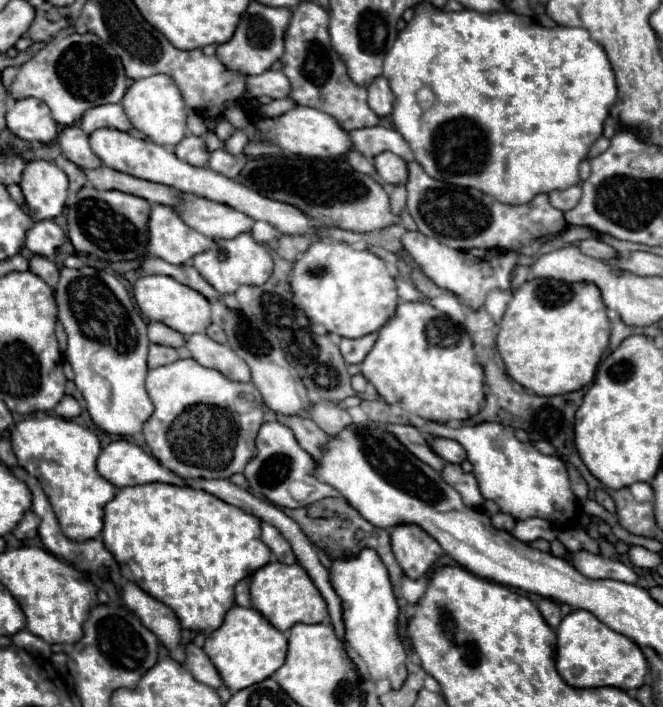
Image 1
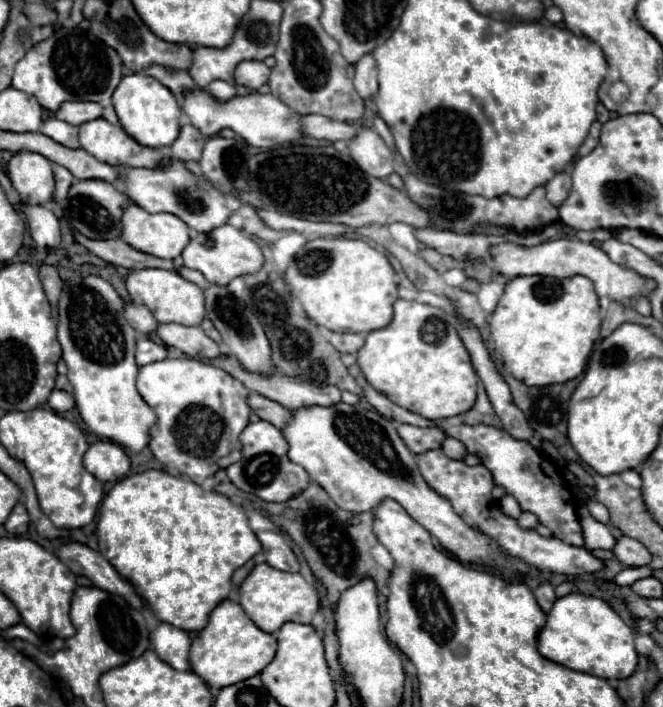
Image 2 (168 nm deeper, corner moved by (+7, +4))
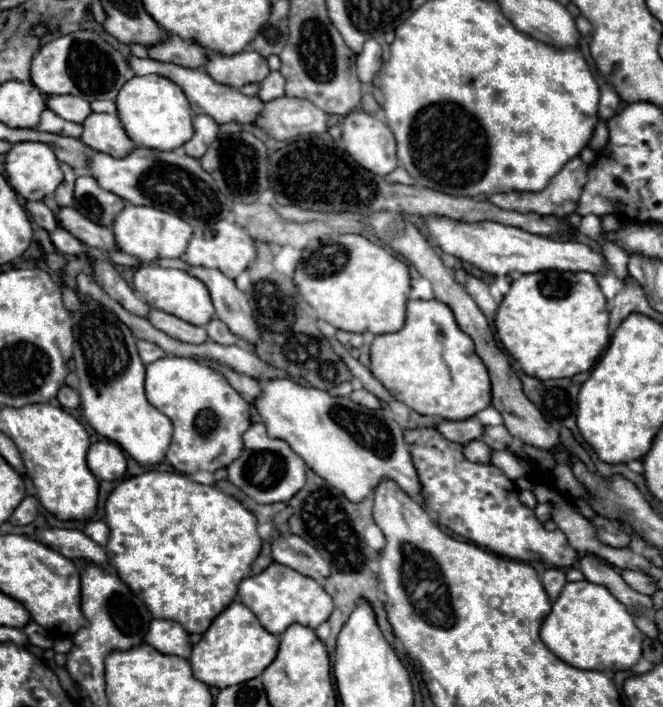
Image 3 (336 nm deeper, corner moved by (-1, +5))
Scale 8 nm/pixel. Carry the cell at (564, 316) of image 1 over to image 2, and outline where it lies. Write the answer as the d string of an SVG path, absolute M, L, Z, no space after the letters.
M516 276L512 278L508 284L506 284L506 290L496 306L496 310L492 312L490 316L490 338L494 342L494 348L498 350L498 354L502 356L502 362L504 362L504 370L510 372L516 380L528 384L528 386L548 386L548 384L562 384L566 380L572 380L576 376L580 376L586 368L586 362L590 358L590 352L592 352L592 346L596 342L596 338L600 336L600 304L598 304L598 296L596 296L596 290L594 290L594 284L592 280L588 280L586 276L572 276L572 278L550 278L550 276Z

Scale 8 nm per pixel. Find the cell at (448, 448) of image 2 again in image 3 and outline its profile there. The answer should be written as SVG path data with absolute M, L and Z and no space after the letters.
M470 441L464 445L464 457L476 463L490 463L490 447L482 441Z

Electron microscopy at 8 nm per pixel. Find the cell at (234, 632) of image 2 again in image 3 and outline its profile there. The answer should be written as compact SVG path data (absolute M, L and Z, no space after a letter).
M234 601L230 603L210 625L204 637L192 647L190 665L194 677L204 681L210 687L230 687L236 683L250 681L274 661L280 647L280 637L268 633L256 619L256 615L244 607L244 603Z

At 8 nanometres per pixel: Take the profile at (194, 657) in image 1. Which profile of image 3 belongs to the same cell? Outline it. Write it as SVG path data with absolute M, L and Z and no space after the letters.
M154 619L150 623L146 643L152 645L154 649L158 649L160 653L180 655L184 659L192 651L192 643L190 643L190 637L184 631L184 627L180 627L180 623L176 623L176 621L168 621L168 619Z

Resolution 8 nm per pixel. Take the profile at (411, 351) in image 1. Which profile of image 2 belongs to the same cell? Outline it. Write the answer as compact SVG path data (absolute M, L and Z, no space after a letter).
M396 300L394 304L394 320L380 330L374 330L366 336L364 346L358 350L358 366L364 374L364 378L384 396L388 396L394 404L420 414L428 420L440 420L458 416L462 412L468 412L474 406L476 390L480 378L476 376L476 370L472 368L470 354L464 348L458 332L454 326L444 322L444 312L440 308L434 308L430 304L410 302L410 300Z

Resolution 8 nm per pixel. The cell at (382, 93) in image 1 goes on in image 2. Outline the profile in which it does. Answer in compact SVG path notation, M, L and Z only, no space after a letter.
M364 54L356 64L356 74L354 74L354 88L362 98L372 98L378 88L376 80L376 62L372 54Z

